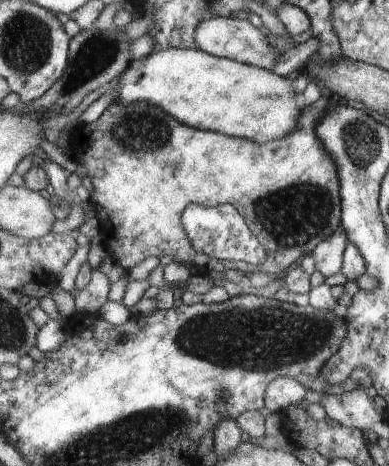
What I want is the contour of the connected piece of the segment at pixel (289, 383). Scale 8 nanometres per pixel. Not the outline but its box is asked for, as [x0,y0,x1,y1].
[265,377,308,416]

